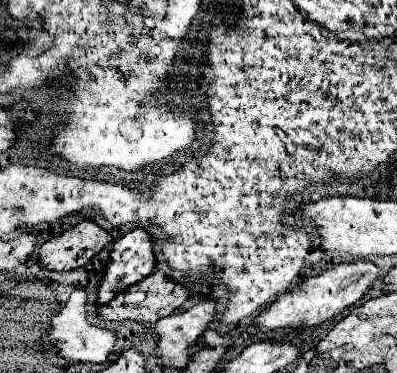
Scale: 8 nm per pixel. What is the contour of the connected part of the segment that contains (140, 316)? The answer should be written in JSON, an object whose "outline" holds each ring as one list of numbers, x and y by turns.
{"outline":[[155,270,153,274,149,274,145,280,125,288,123,292,119,292,109,304,99,308,99,316,103,320,113,320,113,322,123,322,123,320,135,320,135,322,143,322,143,324,153,324,163,316,169,316,175,308,179,308,187,298,191,296,191,290,181,284,175,282,171,278,167,278,161,270]]}

